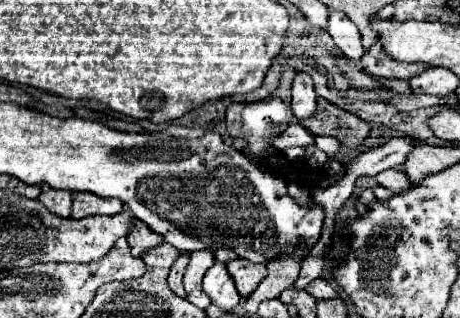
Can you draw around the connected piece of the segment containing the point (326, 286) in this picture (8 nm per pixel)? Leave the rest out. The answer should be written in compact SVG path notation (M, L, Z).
M325 278L313 280L305 290L307 290L311 296L315 296L317 300L329 300L329 298L337 298L337 296L339 296Z

